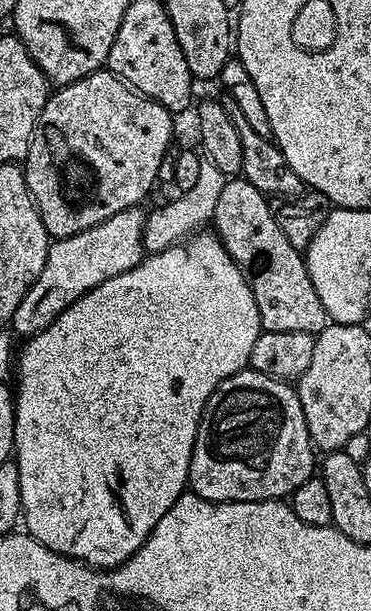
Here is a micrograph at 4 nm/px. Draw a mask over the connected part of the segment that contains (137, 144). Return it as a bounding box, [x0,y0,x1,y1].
[24,68,175,239]

